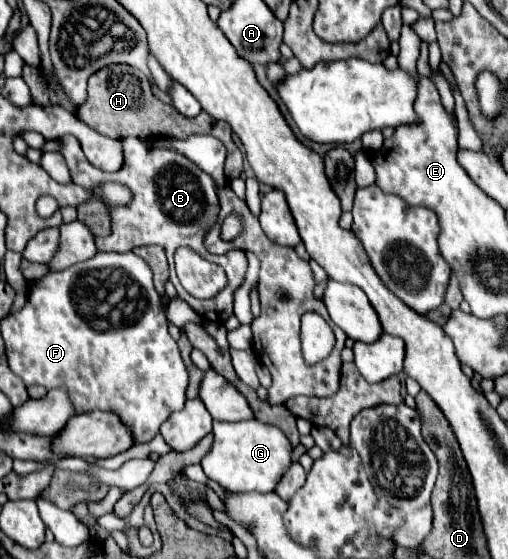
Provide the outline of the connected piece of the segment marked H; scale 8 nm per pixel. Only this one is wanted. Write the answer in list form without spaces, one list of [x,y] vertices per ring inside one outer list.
[[[112,64],[106,68],[100,68],[98,72],[94,72],[88,80],[88,100],[86,104],[78,110],[78,118],[88,124],[92,130],[96,130],[102,136],[108,138],[144,138],[144,140],[152,140],[156,136],[160,138],[184,138],[184,136],[192,136],[192,134],[210,134],[214,138],[218,138],[226,150],[226,164],[224,164],[224,174],[228,180],[234,180],[242,174],[242,158],[240,158],[240,150],[232,140],[232,130],[226,122],[214,120],[212,116],[208,116],[206,112],[202,112],[196,118],[184,118],[182,114],[174,112],[172,106],[162,104],[160,100],[156,100],[152,96],[150,90],[150,82],[146,78],[144,72],[128,66],[128,64]]]

